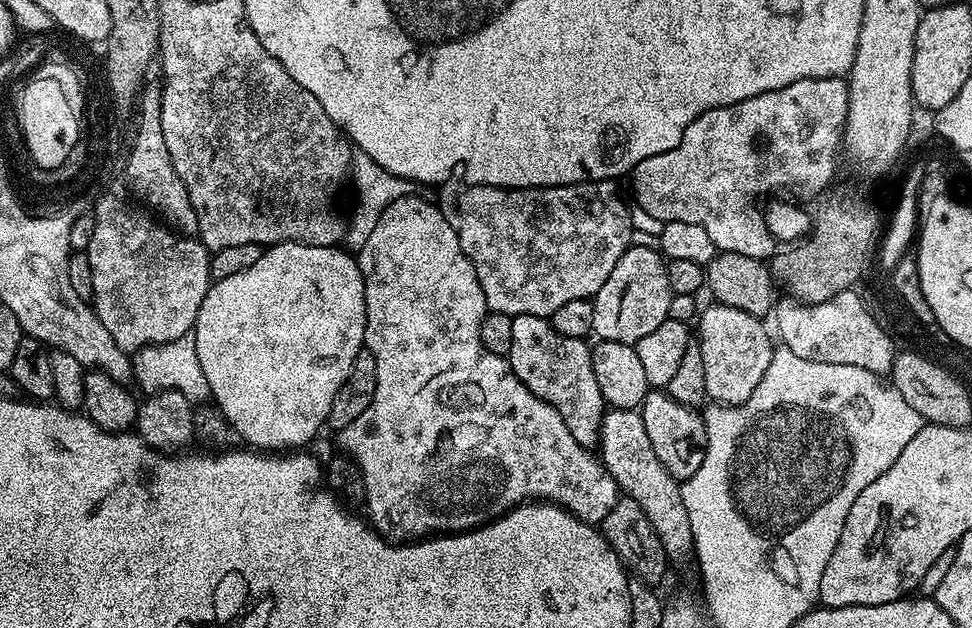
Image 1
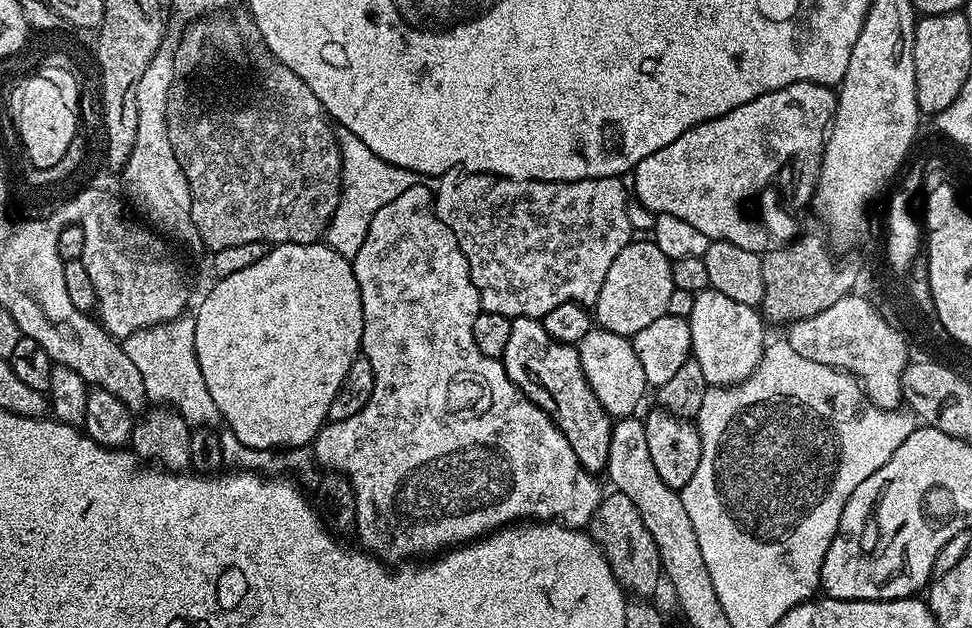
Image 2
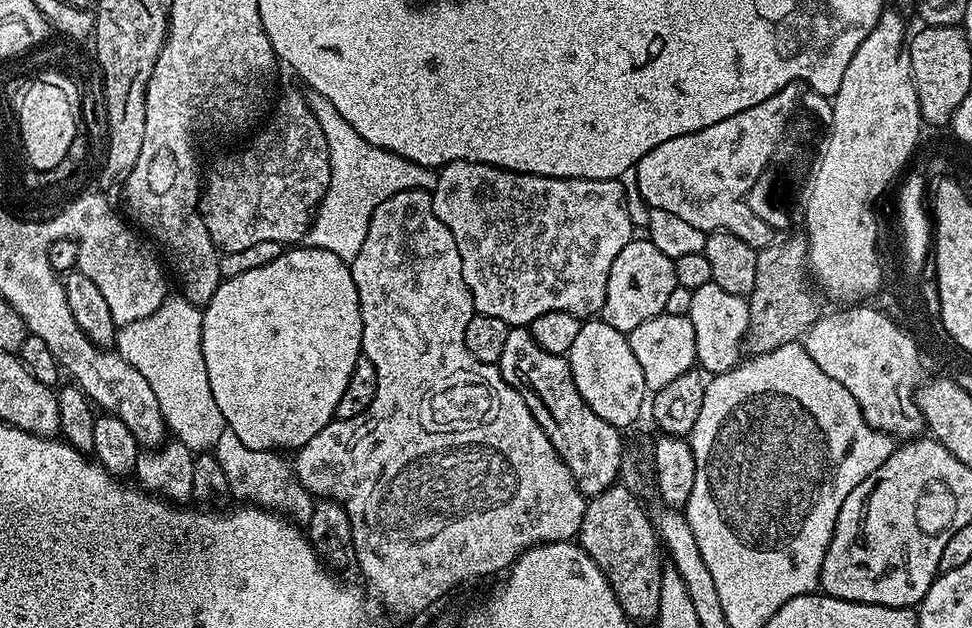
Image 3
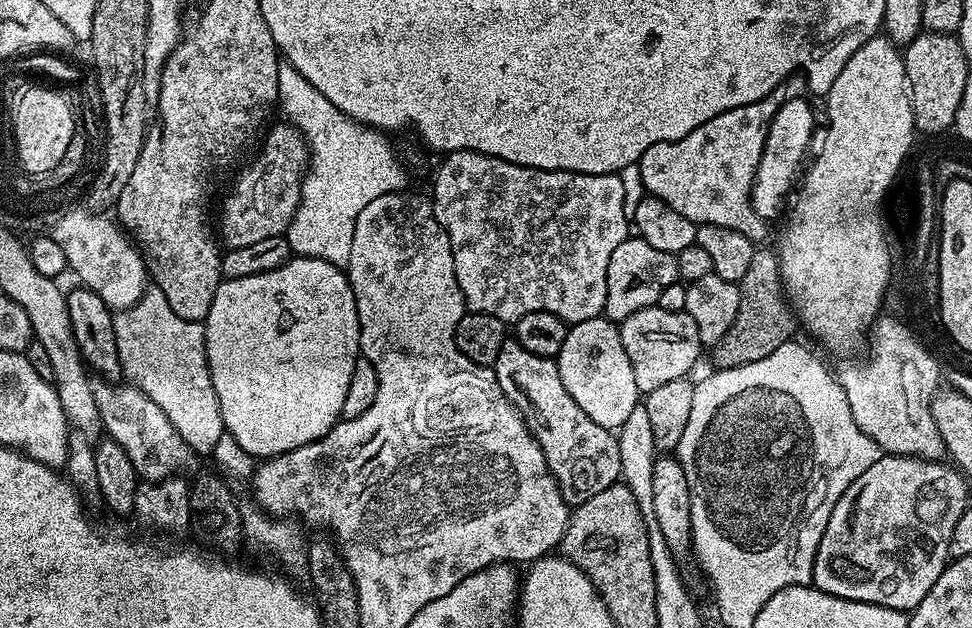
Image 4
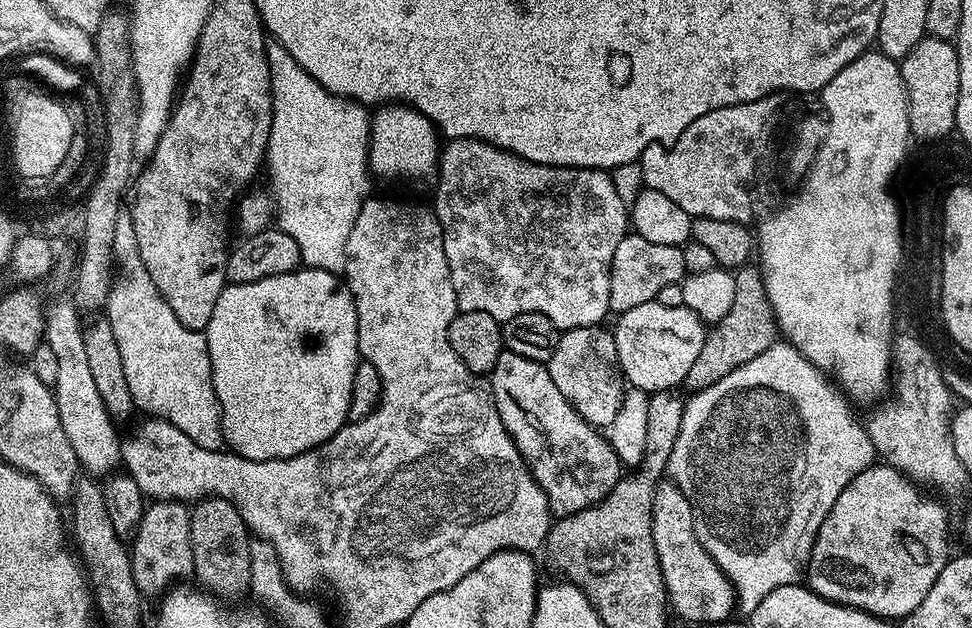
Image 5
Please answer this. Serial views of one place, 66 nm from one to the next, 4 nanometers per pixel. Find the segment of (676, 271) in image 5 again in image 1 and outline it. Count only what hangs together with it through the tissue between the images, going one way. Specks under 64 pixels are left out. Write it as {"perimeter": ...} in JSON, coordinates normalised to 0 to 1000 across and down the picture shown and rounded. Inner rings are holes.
{"perimeter":[[[657,385],[647,392],[640,404],[640,411],[636,411],[636,424],[632,424],[632,430],[628,430],[628,443],[623,443],[623,449],[619,449],[619,462],[615,462],[615,468],[609,478],[611,487],[609,525],[618,543],[627,541],[652,551],[660,538],[665,538],[665,532],[677,525],[677,519],[681,519],[681,513],[687,508],[689,475],[692,470],[689,462],[689,449],[685,443],[687,424],[684,409],[674,393],[671,395],[666,395],[665,390],[657,389]]]}

